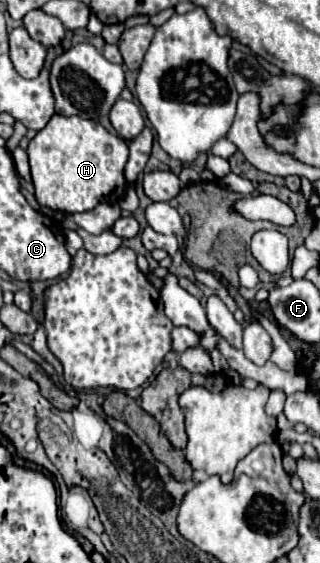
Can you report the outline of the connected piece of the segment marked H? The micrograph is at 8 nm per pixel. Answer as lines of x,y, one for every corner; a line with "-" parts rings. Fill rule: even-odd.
55,114
29,142
27,154
35,198
45,208
63,214
87,212
99,202
117,202
125,194
127,182
123,168
129,156
127,142
107,132
97,120

